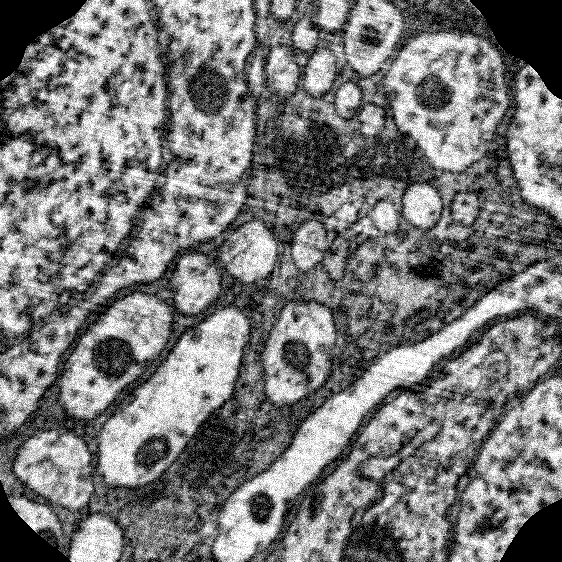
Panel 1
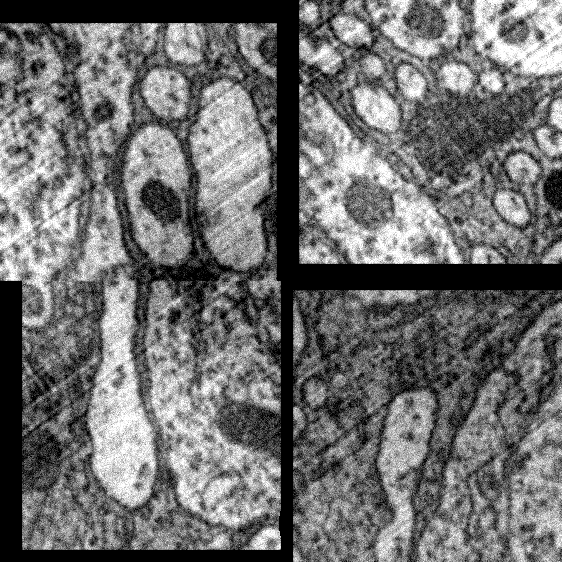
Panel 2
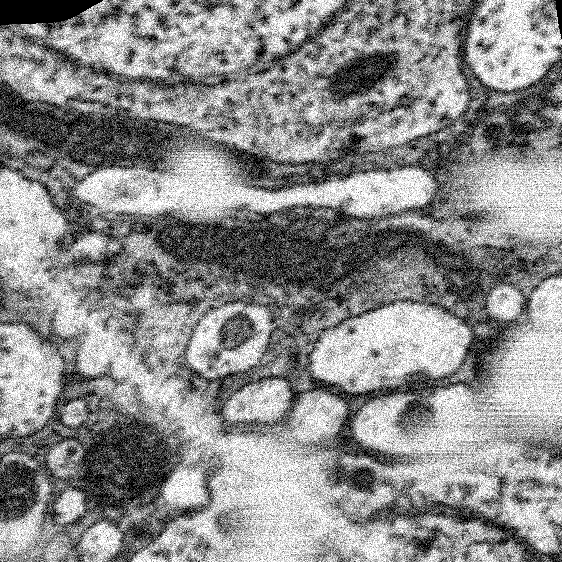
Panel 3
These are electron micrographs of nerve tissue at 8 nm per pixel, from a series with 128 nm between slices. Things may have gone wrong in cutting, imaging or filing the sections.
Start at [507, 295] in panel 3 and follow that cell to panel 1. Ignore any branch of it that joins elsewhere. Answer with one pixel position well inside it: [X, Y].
[56, 466]

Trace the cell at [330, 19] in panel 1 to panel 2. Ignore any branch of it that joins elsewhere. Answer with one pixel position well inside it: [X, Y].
[353, 33]

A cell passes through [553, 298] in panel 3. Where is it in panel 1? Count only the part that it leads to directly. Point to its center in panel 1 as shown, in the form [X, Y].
[97, 544]

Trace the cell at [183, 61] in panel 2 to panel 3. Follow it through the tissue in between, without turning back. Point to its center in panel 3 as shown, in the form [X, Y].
[269, 399]

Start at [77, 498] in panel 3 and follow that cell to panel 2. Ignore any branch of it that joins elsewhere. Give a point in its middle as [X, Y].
[411, 83]

